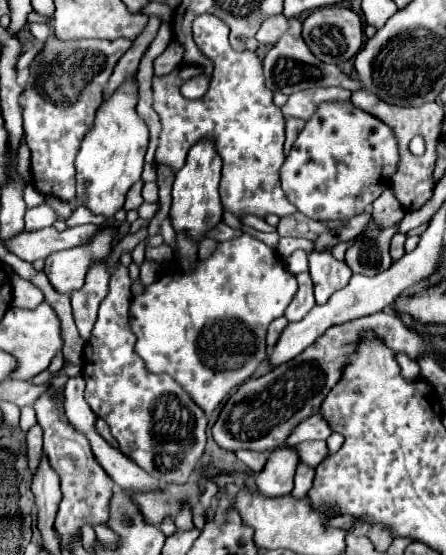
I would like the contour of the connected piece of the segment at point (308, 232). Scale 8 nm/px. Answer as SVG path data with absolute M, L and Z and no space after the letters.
M301 212L281 218L281 222L277 226L279 236L301 236L301 238L307 238L307 240L313 240L315 236L319 236L319 234L323 234L327 230L329 228L325 224L311 220L311 218L303 216Z

